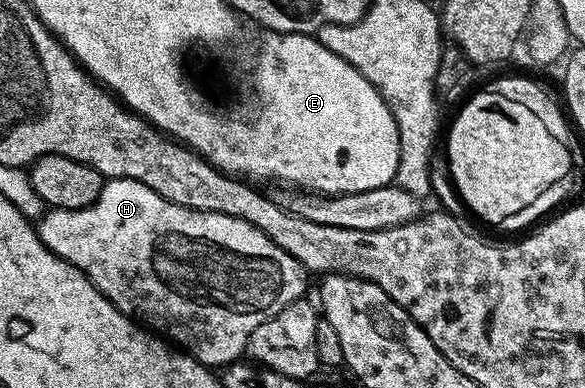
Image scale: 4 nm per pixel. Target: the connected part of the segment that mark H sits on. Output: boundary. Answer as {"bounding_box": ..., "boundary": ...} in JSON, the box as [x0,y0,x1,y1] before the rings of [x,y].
{"bounding_box":[36,178,308,368],"boundary":[[[112,178],[103,181],[100,196],[88,208],[47,209],[46,213],[37,219],[36,229],[42,243],[52,253],[71,262],[76,268],[80,268],[80,272],[84,272],[90,283],[120,312],[124,312],[135,322],[151,331],[157,332],[163,339],[169,340],[175,347],[193,356],[197,362],[203,362],[205,366],[211,368],[225,368],[230,363],[239,361],[246,354],[246,345],[252,332],[256,332],[256,328],[260,328],[264,320],[272,320],[276,312],[280,312],[288,304],[303,297],[302,289],[306,286],[306,278],[308,279],[307,271],[303,270],[302,265],[295,258],[288,252],[284,252],[284,248],[277,246],[264,232],[260,232],[260,228],[248,224],[248,220],[240,220],[236,216],[224,216],[220,212],[200,212],[192,208],[184,208],[180,204],[172,204],[164,200],[164,196],[152,192],[152,188],[127,178]]]}

